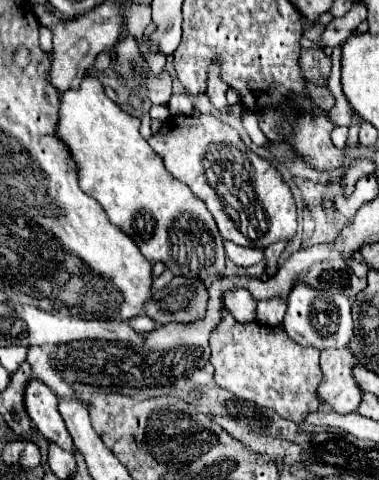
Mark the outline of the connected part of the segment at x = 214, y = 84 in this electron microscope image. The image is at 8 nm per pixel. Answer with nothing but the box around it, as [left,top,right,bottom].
[208,67,228,113]

